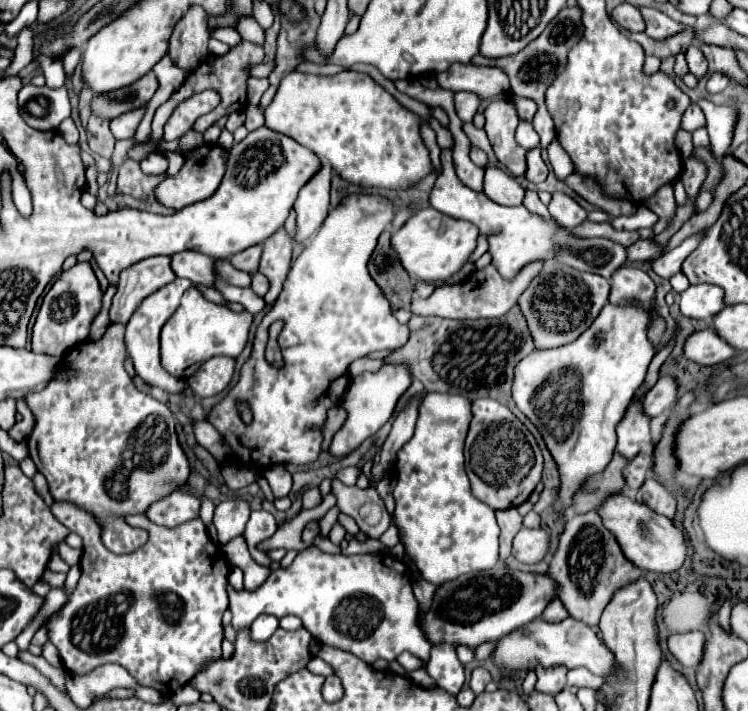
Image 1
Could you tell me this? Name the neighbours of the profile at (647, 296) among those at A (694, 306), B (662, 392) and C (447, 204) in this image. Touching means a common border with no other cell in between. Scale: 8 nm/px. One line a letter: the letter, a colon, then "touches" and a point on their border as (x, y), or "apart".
A: apart
B: apart
C: touches (616, 269)

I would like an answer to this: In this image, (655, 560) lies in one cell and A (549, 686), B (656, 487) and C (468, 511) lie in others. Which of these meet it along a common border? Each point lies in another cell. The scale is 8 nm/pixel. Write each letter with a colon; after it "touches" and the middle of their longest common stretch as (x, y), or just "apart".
A: apart
B: touches (651, 508)
C: apart

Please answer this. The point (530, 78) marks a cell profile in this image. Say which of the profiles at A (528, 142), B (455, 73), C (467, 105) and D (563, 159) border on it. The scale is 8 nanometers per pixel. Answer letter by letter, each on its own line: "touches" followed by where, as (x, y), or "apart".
A: touches (536, 134)
B: touches (499, 69)
C: apart
D: touches (550, 141)

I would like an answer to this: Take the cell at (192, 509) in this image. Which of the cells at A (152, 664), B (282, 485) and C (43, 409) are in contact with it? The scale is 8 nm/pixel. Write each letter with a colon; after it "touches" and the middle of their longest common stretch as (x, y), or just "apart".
A: touches (164, 525)
B: apart
C: touches (160, 499)

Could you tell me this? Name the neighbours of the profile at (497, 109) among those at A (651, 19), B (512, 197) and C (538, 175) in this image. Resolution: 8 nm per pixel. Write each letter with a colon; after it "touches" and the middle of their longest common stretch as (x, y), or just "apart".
A: apart
B: touches (510, 172)
C: touches (526, 164)

